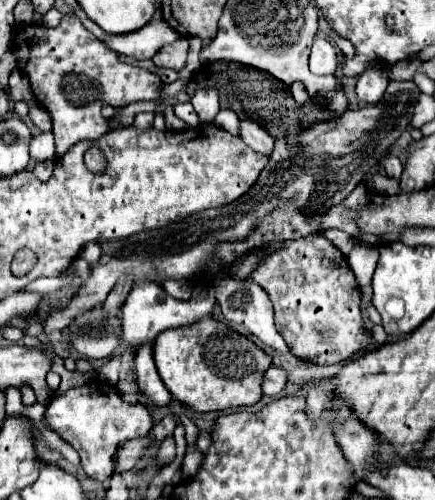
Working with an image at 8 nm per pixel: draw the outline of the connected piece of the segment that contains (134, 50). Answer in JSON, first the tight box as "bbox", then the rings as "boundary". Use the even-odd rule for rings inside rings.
{"bbox":[105,20,181,60],"boundary":[[[161,20],[159,22],[148,23],[141,30],[129,32],[129,34],[119,34],[119,36],[107,36],[105,42],[109,44],[109,48],[113,48],[119,54],[137,58],[137,60],[149,60],[155,56],[155,52],[181,38],[167,22]]]}

